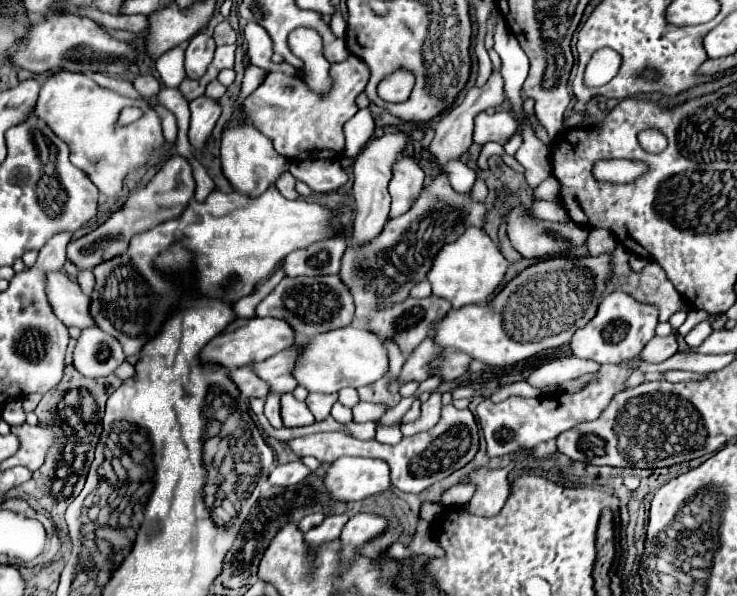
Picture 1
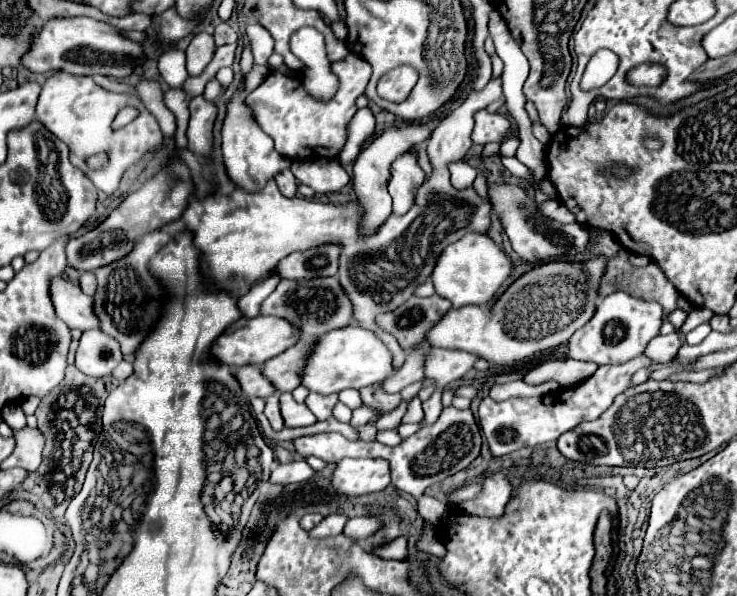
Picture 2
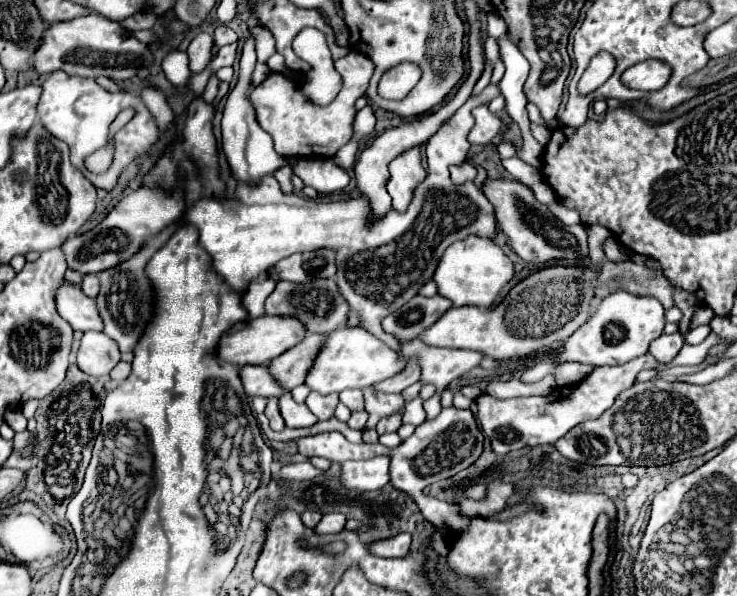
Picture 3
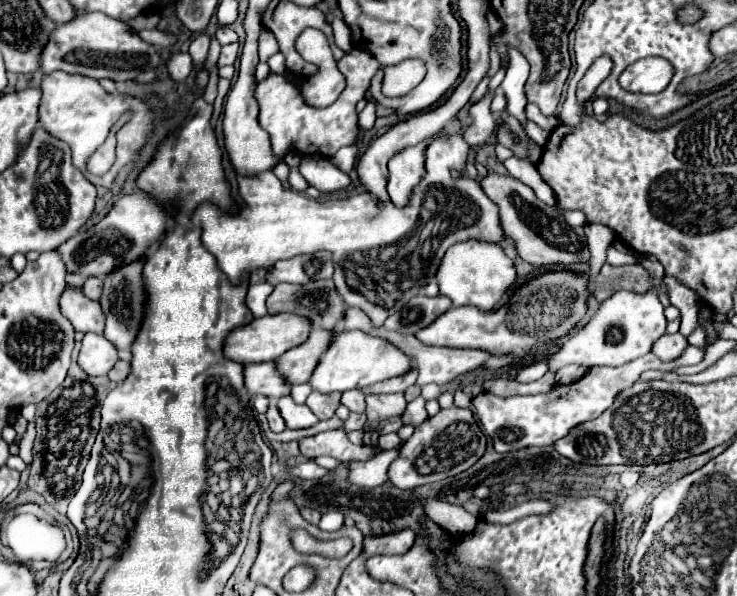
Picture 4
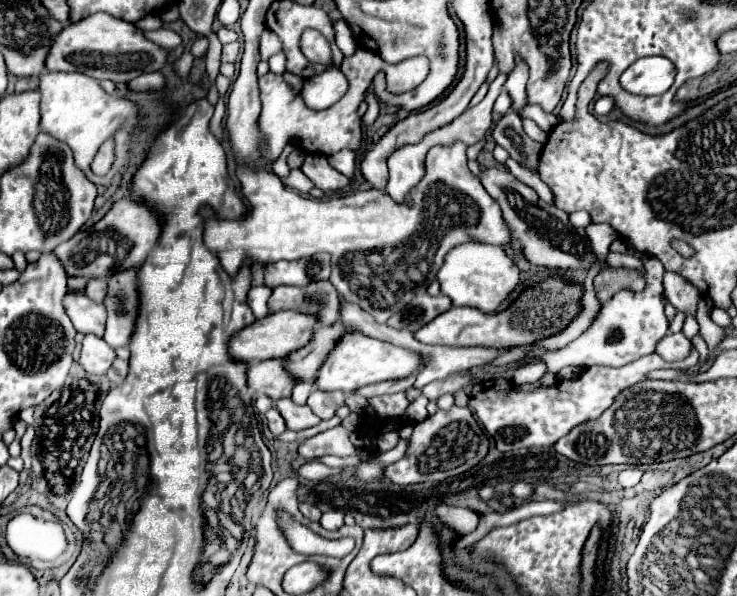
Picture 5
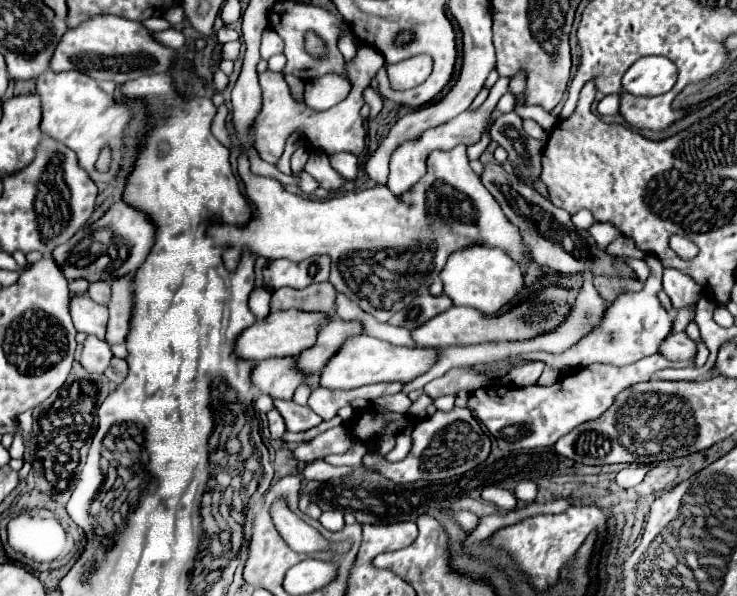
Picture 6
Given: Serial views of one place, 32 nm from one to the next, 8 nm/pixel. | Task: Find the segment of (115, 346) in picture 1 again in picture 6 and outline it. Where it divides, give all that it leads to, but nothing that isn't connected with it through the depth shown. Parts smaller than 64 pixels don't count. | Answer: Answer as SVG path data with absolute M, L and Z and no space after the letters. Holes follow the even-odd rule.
M86 336L84 350L82 350L82 356L80 356L80 364L90 374L104 374L112 356L114 354L104 340L100 340L96 336Z

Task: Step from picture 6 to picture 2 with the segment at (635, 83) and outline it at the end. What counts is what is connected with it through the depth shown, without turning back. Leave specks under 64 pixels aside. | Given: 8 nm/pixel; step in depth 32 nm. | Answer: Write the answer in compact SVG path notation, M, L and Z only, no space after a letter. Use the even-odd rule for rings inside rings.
M642 64L638 68L634 68L630 74L628 74L628 80L632 84L642 84L642 86L658 86L662 80L664 80L666 72L662 66L656 66L656 64Z

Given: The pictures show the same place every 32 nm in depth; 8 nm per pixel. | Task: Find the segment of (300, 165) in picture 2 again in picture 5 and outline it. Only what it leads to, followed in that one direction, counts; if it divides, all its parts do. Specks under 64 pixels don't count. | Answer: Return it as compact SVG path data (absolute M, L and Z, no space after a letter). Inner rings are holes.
M308 154L304 160L304 174L314 182L316 188L324 192L336 192L350 184L350 180L328 164L328 158L322 154Z

